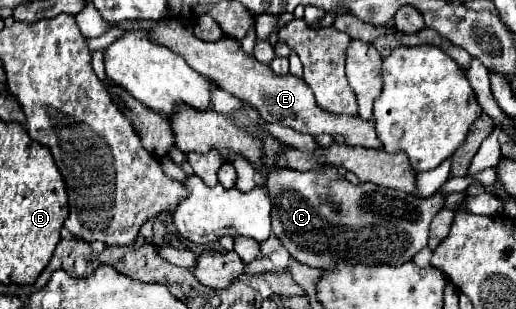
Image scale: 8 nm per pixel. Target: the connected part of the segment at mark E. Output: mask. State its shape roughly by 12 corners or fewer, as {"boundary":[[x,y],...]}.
{"boundary":[[171,19],[151,39],[185,57],[267,123],[383,147],[373,119],[327,115],[303,79],[275,75],[241,43]]}

